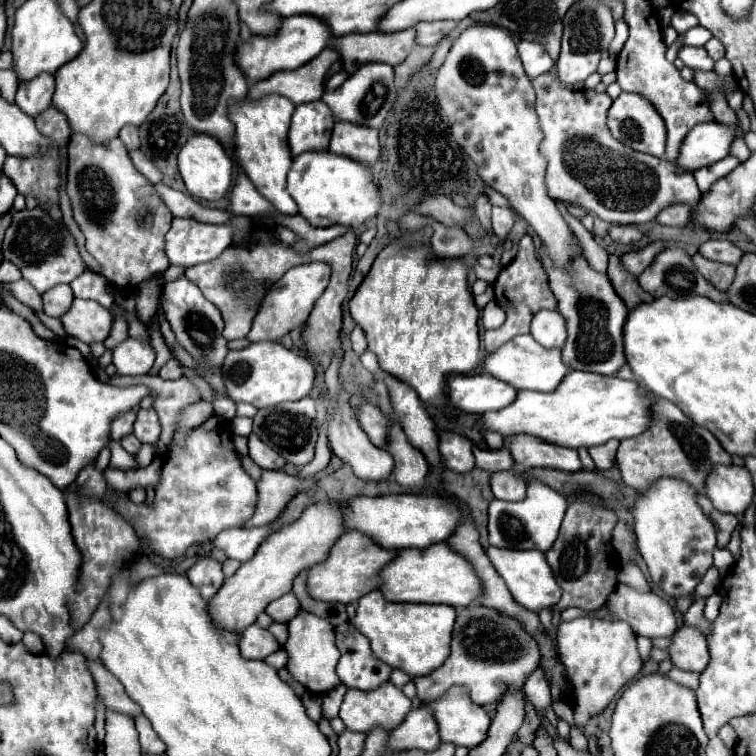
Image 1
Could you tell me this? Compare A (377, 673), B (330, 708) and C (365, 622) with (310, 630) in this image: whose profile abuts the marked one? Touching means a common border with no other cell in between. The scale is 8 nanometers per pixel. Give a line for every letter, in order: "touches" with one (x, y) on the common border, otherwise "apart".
A: touches (338, 658)
B: touches (331, 689)
C: apart

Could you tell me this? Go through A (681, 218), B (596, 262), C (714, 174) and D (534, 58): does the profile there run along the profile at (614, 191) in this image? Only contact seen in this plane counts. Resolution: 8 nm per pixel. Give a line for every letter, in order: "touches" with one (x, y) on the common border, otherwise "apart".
A: touches (671, 205)
B: touches (561, 200)
C: touches (696, 183)
D: touches (539, 75)

